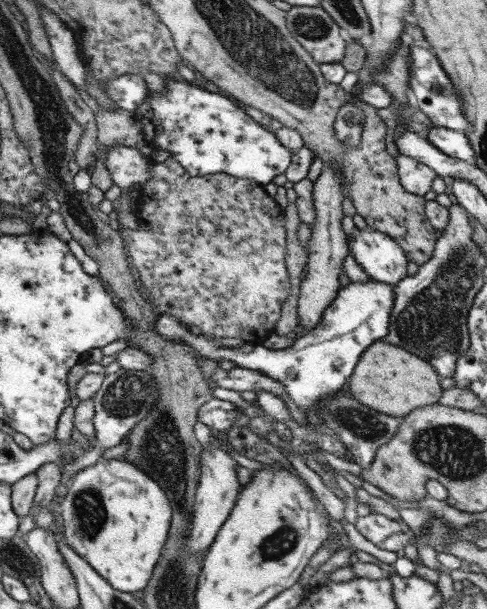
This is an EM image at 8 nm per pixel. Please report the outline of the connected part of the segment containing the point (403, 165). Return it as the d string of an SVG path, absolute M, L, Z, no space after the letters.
M398 153L399 183L410 194L424 196L432 190L433 181L438 176L433 169L408 155Z

